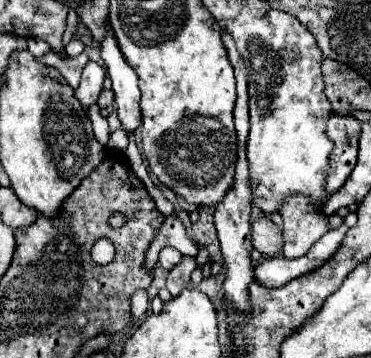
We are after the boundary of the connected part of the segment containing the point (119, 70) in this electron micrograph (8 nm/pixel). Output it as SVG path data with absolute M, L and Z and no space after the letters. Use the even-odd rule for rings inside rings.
M105 24L105 30L107 30L107 36L101 44L101 52L107 64L107 74L113 80L117 116L121 120L123 130L133 134L141 124L141 106L139 106L141 92L137 86L137 74L123 60L123 54L119 52L119 46L107 24Z

